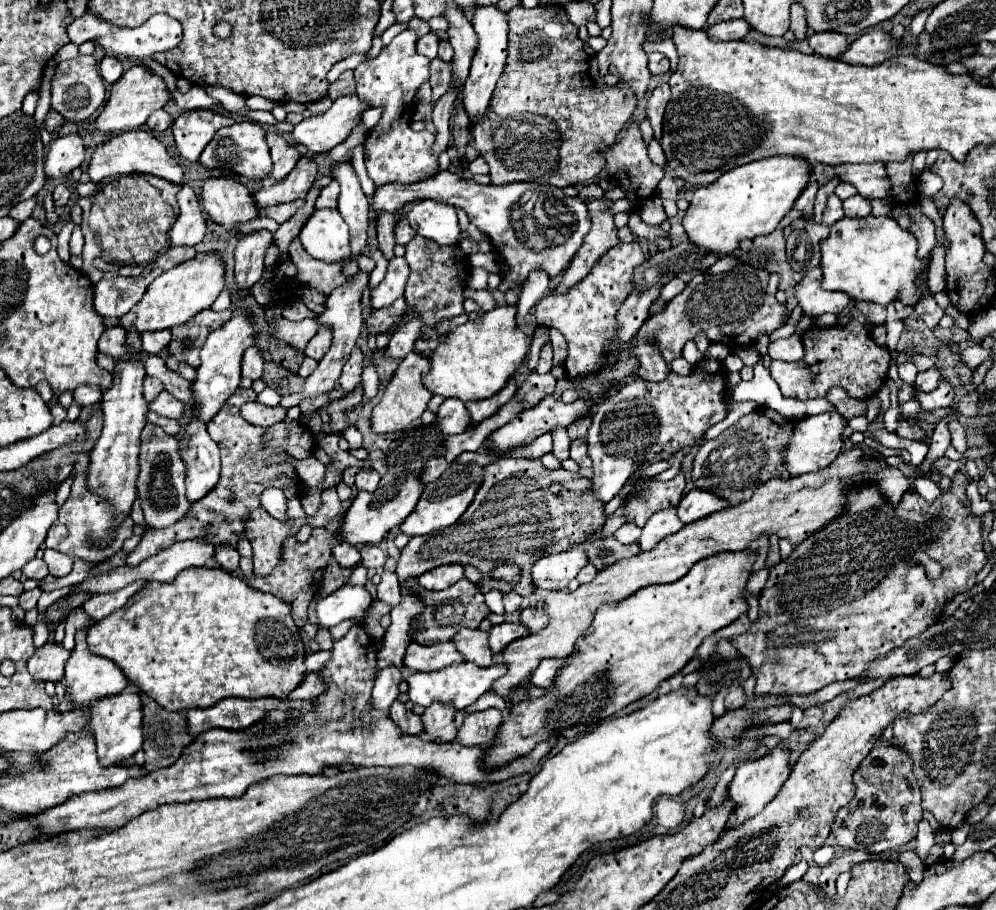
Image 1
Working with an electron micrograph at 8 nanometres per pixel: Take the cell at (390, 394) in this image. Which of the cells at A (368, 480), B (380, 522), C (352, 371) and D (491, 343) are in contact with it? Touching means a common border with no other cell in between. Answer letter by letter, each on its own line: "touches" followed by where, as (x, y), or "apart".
A: apart
B: touches (405, 429)
C: apart
D: touches (423, 375)

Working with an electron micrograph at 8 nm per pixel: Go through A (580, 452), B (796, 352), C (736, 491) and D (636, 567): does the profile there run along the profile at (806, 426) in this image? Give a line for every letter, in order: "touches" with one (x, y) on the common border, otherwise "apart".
A: apart
B: apart
C: touches (785, 447)
D: touches (822, 468)

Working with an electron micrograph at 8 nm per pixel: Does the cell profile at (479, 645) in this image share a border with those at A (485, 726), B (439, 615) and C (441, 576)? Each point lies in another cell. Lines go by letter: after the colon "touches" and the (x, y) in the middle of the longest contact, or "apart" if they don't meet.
A: apart
B: touches (464, 627)
C: apart

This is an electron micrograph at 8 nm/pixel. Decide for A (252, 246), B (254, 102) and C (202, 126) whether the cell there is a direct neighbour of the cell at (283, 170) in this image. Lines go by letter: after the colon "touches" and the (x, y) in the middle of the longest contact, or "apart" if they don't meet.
A: apart
B: apart
C: apart

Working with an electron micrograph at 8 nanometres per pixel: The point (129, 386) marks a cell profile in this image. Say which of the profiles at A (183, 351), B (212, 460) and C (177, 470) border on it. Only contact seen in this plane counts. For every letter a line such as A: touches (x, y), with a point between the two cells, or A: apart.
A: apart
B: apart
C: touches (137, 458)

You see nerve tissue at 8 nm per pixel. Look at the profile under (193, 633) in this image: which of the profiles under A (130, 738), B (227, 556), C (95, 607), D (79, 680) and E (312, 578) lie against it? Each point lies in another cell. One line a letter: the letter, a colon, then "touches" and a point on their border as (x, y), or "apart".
A: touches (135, 686)
B: touches (225, 570)
C: touches (121, 607)
D: touches (104, 656)
E: touches (277, 598)

